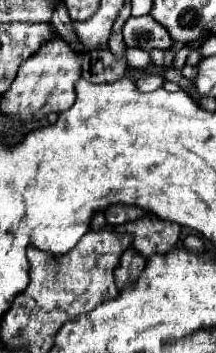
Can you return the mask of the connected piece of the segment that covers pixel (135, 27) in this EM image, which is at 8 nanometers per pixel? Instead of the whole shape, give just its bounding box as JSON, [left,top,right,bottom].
[123,16,173,50]

